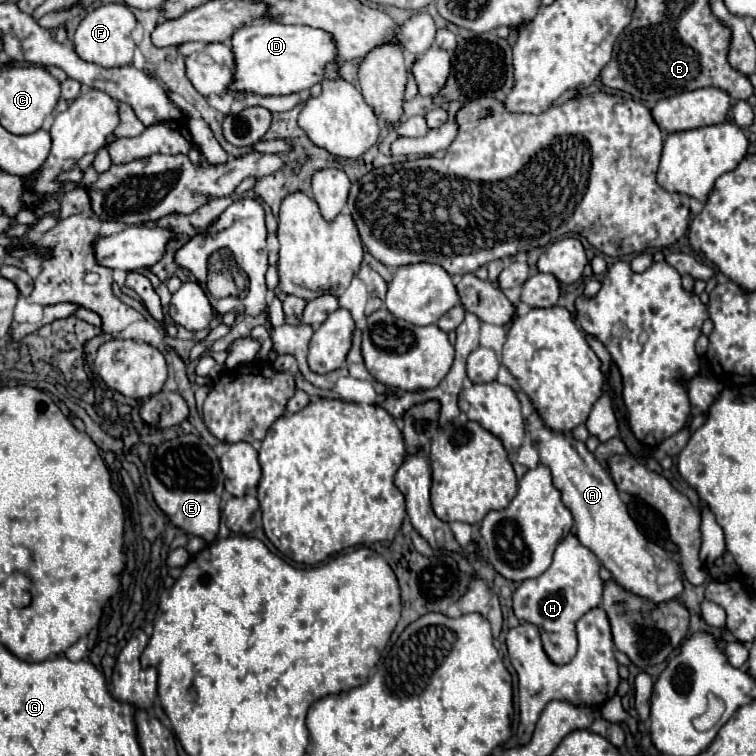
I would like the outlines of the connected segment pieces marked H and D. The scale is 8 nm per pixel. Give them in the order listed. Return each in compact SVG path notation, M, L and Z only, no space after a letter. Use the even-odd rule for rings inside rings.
M568 533L558 543L552 565L540 577L524 581L514 593L512 607L516 617L540 629L544 651L558 665L568 663L576 653L576 645L578 645L576 631L574 631L576 619L580 619L580 615L584 615L592 607L598 607L602 601L604 583L598 571L600 571L600 563L594 557L594 553L586 549L576 539L574 533Z
M254 21L234 31L232 53L236 71L230 91L254 95L290 95L324 81L324 65L336 57L336 45L326 31L304 25L280 25L276 21Z

